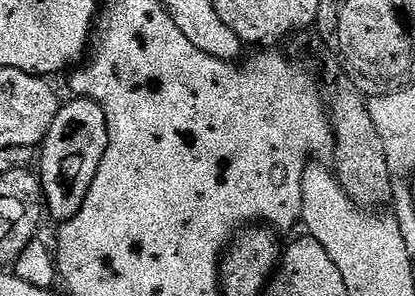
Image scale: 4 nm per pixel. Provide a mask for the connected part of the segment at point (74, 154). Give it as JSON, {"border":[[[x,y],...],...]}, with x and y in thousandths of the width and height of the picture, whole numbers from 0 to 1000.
{"border":[[[183,324],[171,338],[181,341],[164,355],[161,345],[145,351],[89,530],[89,581],[104,622],[111,716],[140,740],[178,733],[195,686],[205,686],[205,659],[214,659],[214,632],[224,605],[234,605],[234,578],[263,497],[263,443],[248,365],[212,328]]]}

